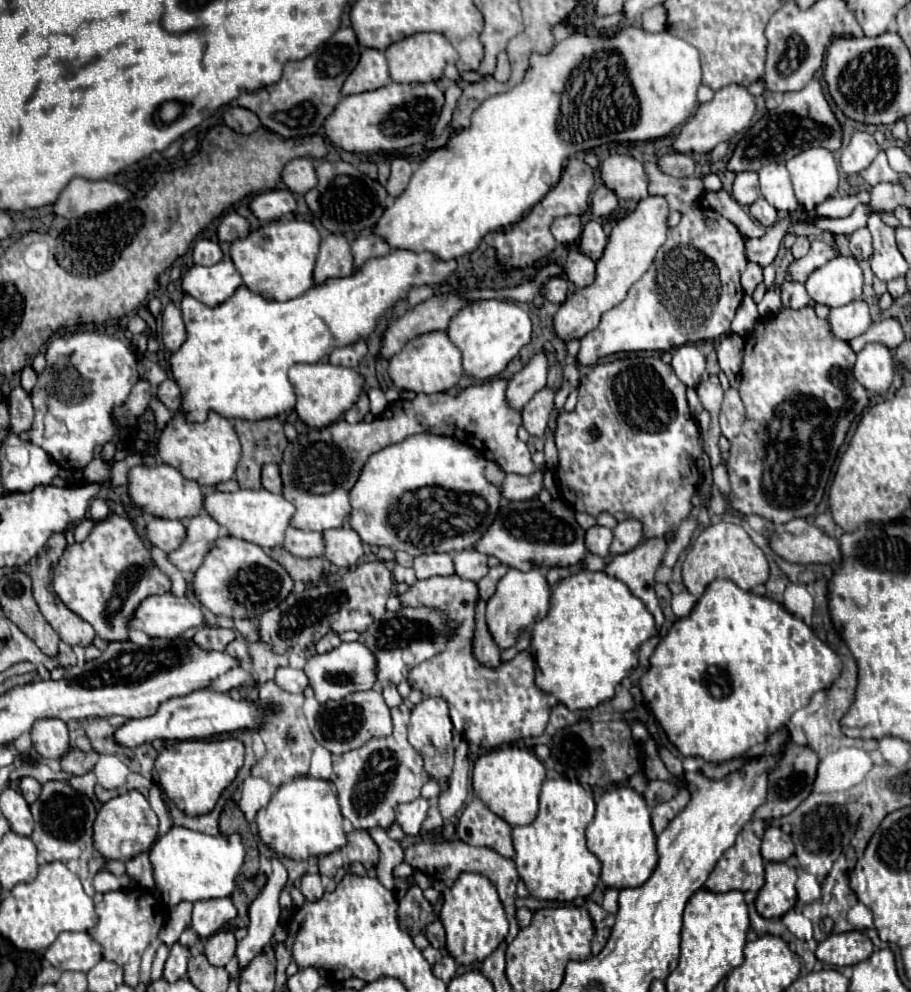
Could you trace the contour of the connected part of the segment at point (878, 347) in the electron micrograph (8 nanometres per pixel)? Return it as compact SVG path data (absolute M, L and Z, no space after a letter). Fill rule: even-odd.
M867 343L861 353L857 353L853 375L867 391L885 395L895 375L889 349L881 343Z

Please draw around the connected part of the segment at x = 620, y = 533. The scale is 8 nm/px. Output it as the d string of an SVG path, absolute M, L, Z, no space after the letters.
M619 521L617 527L613 529L613 543L609 547L609 553L613 553L613 555L627 553L639 545L641 537L643 537L643 533L641 533L639 521Z

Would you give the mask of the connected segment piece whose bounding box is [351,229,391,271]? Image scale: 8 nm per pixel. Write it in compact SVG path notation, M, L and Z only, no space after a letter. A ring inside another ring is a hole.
M365 229L361 235L357 235L357 239L351 243L351 253L353 253L353 269L361 269L361 265L369 259L375 257L385 257L391 249L373 235L373 229Z

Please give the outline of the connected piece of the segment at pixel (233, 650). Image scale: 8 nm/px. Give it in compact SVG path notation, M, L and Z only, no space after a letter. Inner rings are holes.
M243 639L231 641L225 651L227 651L231 657L237 657L237 659L241 661L241 667L247 669L247 665L249 665L249 669L251 669L251 657L249 657L249 651L247 651L247 645L245 645Z

